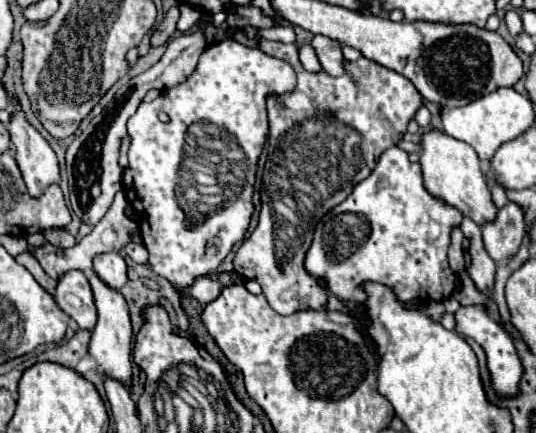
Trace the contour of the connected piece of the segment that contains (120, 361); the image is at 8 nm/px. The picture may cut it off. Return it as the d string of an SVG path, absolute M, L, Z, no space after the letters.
M89 273L89 283L95 295L95 305L99 313L99 321L93 329L91 343L89 343L89 353L97 359L97 371L101 375L111 375L113 379L123 381L125 385L131 383L131 321L129 321L129 311L123 295L109 285L105 285L97 273Z

